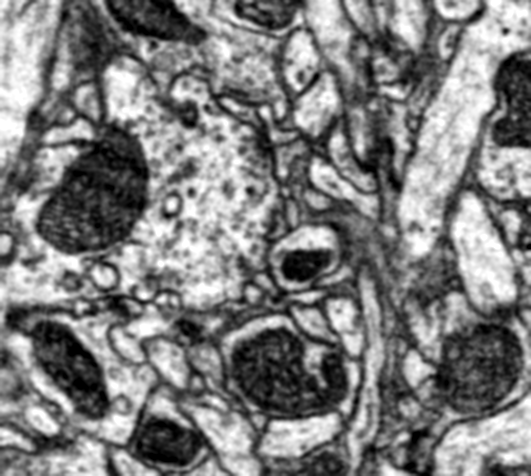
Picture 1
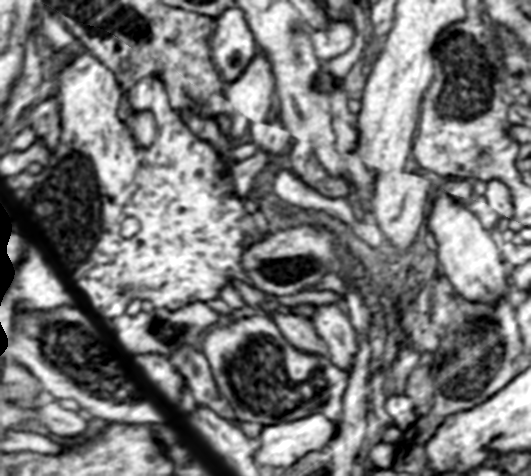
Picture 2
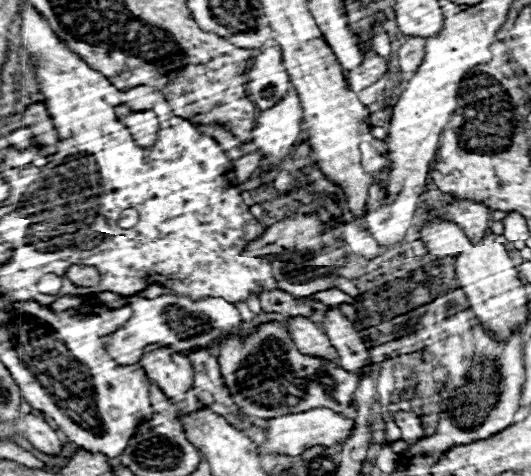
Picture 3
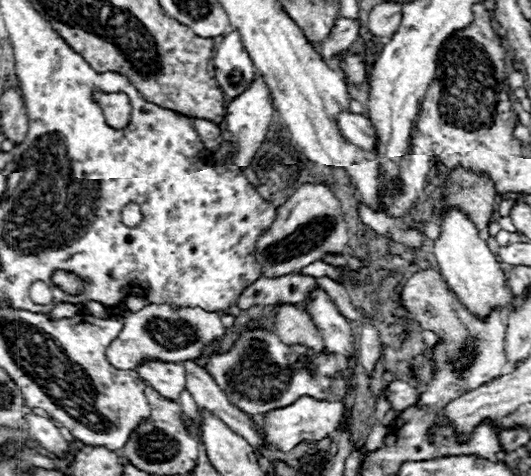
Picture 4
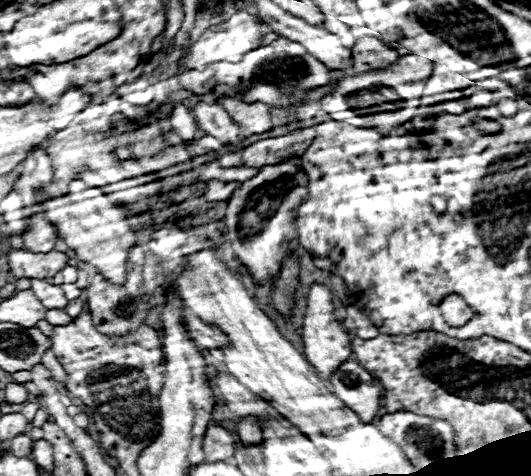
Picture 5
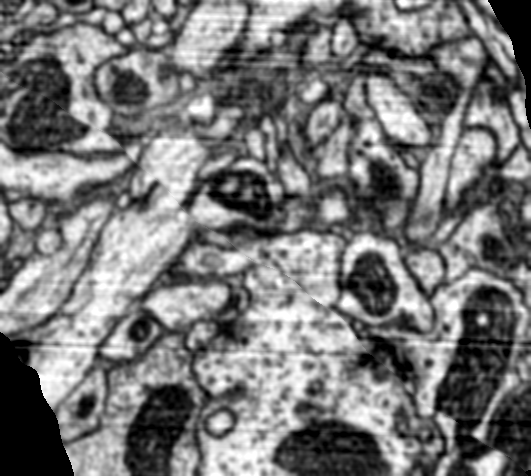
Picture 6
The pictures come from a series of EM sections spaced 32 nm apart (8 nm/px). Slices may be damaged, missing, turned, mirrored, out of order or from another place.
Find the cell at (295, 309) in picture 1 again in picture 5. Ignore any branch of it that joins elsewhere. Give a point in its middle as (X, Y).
(254, 116)

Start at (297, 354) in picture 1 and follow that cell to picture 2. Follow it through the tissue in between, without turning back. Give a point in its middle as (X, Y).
(264, 379)

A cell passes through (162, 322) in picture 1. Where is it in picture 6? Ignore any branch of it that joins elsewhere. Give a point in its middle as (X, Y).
(377, 286)

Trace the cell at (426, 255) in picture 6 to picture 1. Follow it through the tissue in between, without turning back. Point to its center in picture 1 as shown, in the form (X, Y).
(170, 360)

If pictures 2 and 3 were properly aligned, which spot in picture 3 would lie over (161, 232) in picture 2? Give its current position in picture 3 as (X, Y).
(161, 224)

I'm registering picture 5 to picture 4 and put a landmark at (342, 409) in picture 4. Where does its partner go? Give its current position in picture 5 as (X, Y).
(197, 59)

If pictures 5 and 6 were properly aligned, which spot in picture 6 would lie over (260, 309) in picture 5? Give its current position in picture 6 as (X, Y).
(186, 240)

